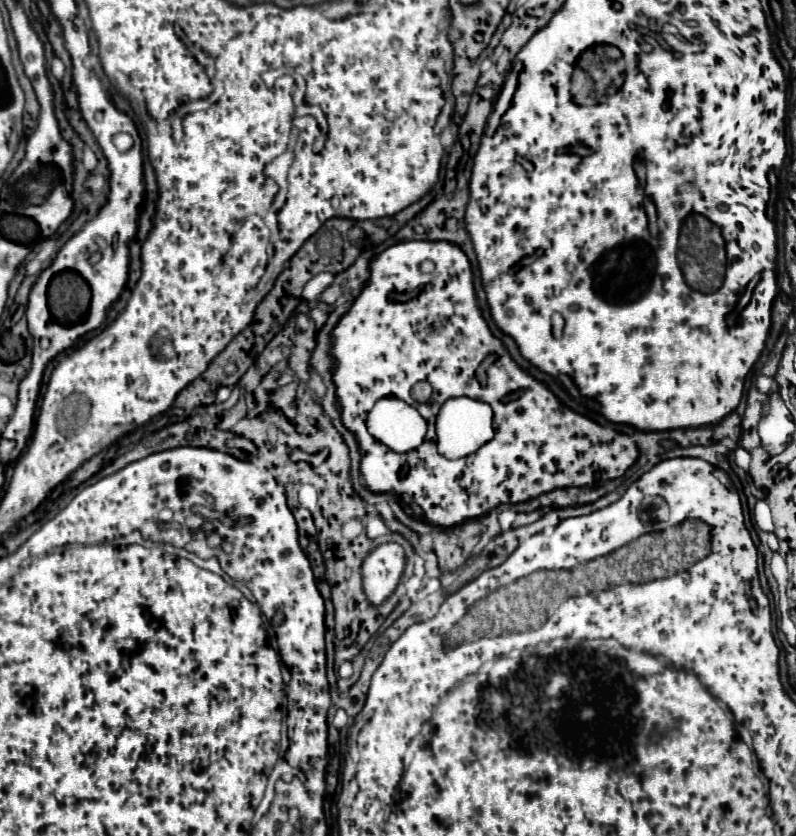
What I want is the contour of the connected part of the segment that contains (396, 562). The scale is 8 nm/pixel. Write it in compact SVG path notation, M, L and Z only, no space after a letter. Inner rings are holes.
M396 543L374 549L362 563L364 591L370 603L380 605L398 585L404 571L404 551Z

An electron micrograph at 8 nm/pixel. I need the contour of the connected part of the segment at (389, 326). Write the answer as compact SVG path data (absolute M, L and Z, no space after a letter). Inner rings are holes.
M400 241L384 249L370 261L370 279L354 299L352 307L340 317L330 333L332 337L332 381L336 387L336 401L340 407L342 423L356 435L360 447L360 475L372 493L384 493L384 489L398 489L422 509L426 523L450 531L468 519L480 519L502 503L526 503L542 493L554 489L580 487L580 471L584 473L584 485L592 487L600 481L622 477L638 459L638 447L630 435L618 433L612 427L602 427L584 415L578 415L564 407L542 383L522 371L504 345L488 331L484 317L476 305L474 283L468 257L464 251L446 241ZM432 261L434 271L422 273L420 263ZM418 381L432 385L432 397L428 403L416 403L410 397L410 389ZM380 397L398 397L418 407L428 423L428 433L422 447L408 453L394 453L382 447L366 431L366 415ZM452 397L482 399L494 411L494 439L480 447L474 455L460 459L446 459L436 451L434 421L444 401Z

